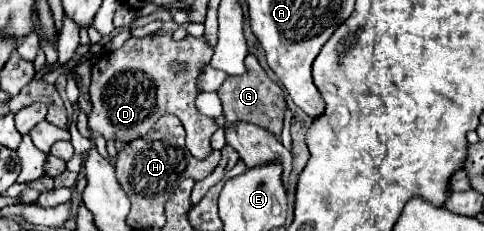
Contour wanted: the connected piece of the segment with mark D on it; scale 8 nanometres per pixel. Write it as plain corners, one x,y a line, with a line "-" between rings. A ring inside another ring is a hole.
171,34
129,38
123,48
103,54
93,64
89,86
93,112
89,114
89,128
99,132
105,140
131,142
139,136
145,136
161,116
175,114
187,132
185,142
189,152
195,158
205,158
211,152
209,140
219,124
215,118
203,116
197,110
195,100
201,94
197,84
199,74
209,64
211,56
213,46
205,36
187,36
179,42
175,42
-
173,60
185,64
185,70
175,72
171,68

